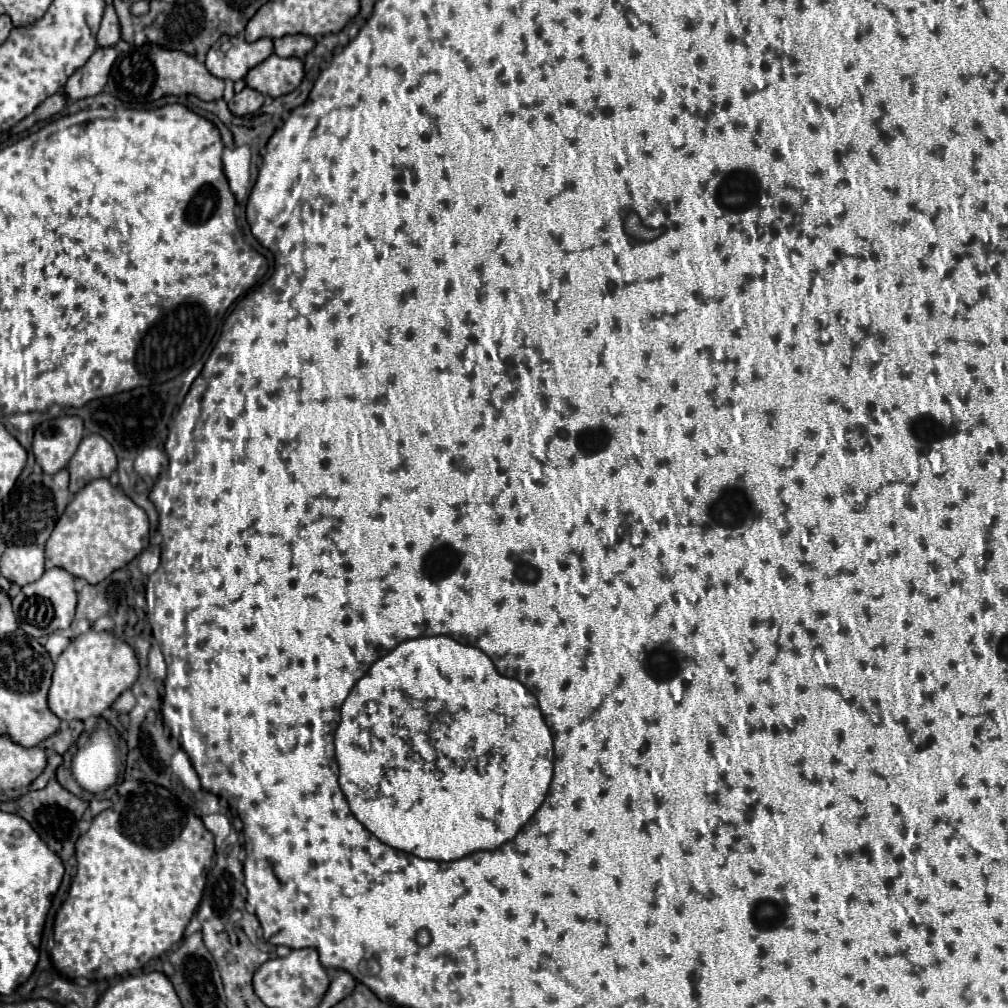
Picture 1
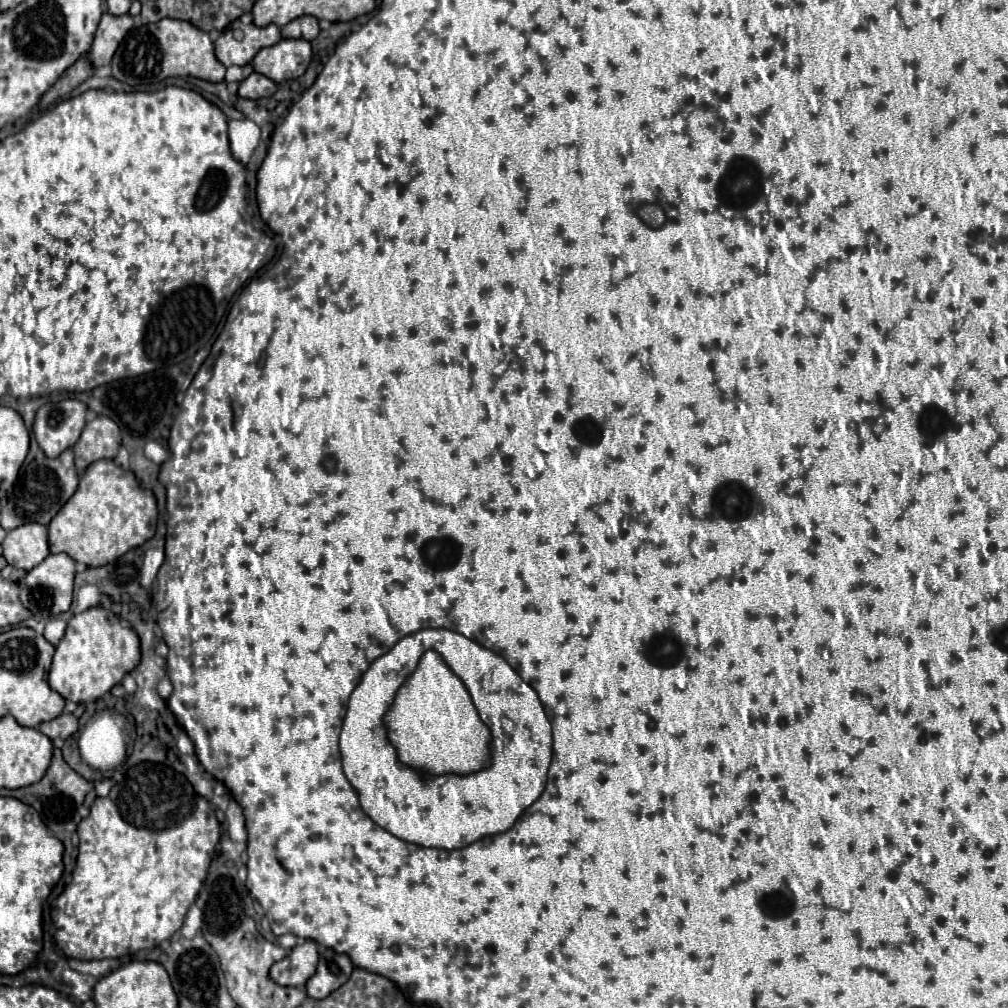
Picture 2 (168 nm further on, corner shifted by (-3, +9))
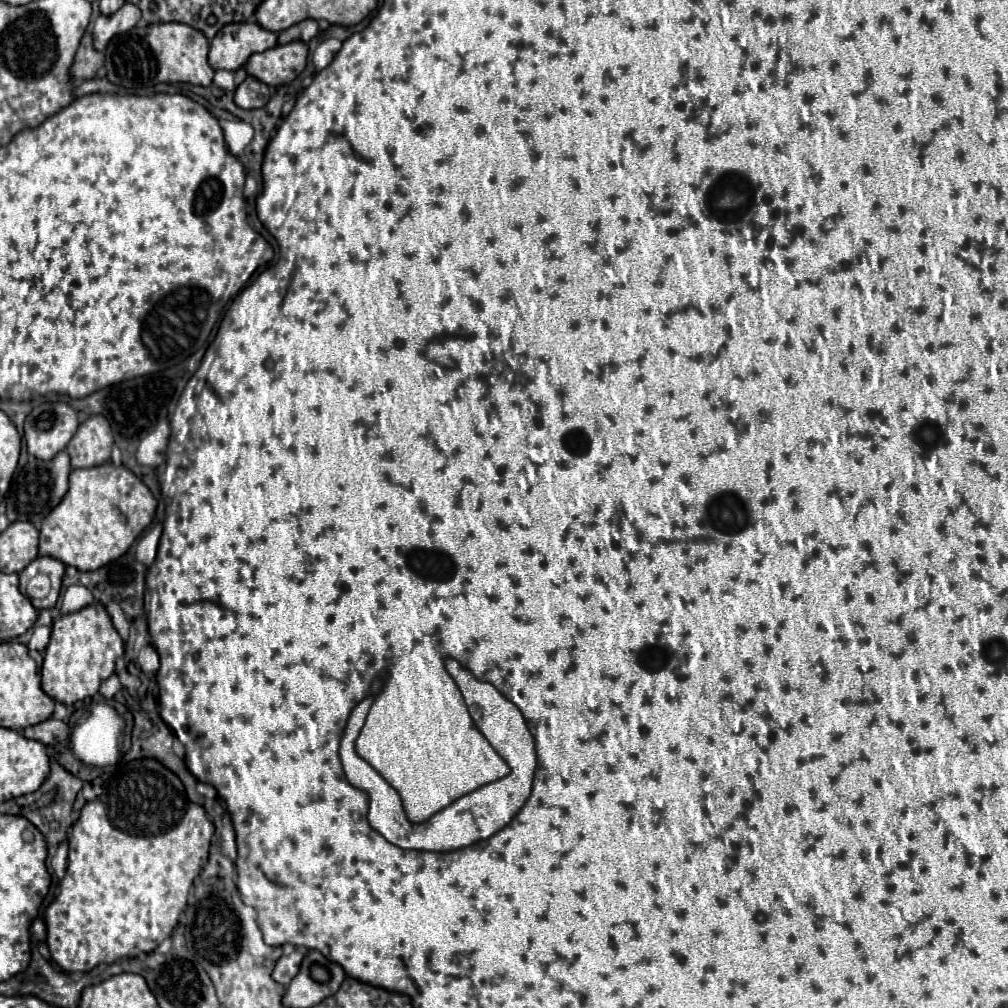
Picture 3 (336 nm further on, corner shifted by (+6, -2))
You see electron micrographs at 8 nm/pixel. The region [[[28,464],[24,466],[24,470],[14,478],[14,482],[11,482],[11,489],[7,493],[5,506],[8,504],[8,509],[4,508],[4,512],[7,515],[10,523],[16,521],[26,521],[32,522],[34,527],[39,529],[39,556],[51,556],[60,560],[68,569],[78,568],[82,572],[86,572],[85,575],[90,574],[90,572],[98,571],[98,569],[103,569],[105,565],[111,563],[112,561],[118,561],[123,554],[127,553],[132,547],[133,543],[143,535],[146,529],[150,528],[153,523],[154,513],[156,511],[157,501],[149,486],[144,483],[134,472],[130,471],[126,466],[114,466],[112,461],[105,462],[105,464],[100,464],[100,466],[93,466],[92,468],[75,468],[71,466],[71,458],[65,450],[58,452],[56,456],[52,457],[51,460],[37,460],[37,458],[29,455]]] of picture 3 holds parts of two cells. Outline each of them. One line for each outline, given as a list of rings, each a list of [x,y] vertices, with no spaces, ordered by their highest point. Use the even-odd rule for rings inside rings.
[[[65,450],[58,452],[51,460],[37,460],[37,458],[29,455],[28,464],[24,466],[24,470],[14,478],[11,482],[11,489],[7,493],[5,506],[8,504],[8,509],[4,508],[10,523],[16,521],[32,522],[34,527],[39,529],[44,517],[60,504],[62,498],[66,495],[69,488],[71,458]]]
[[[112,461],[92,468],[75,468],[70,471],[69,488],[60,504],[44,517],[39,527],[39,556],[51,556],[60,560],[68,569],[78,568],[85,575],[103,569],[112,561],[118,561],[133,543],[153,523],[157,501],[149,486],[126,466],[114,466]]]

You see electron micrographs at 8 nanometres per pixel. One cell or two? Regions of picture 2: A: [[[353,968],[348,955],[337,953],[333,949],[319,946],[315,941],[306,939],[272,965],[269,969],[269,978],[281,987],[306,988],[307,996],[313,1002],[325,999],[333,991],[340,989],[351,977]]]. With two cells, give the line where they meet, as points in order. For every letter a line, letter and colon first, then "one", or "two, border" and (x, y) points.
A: two, border (319, 946), (316, 971), (308, 979), (306, 987)

